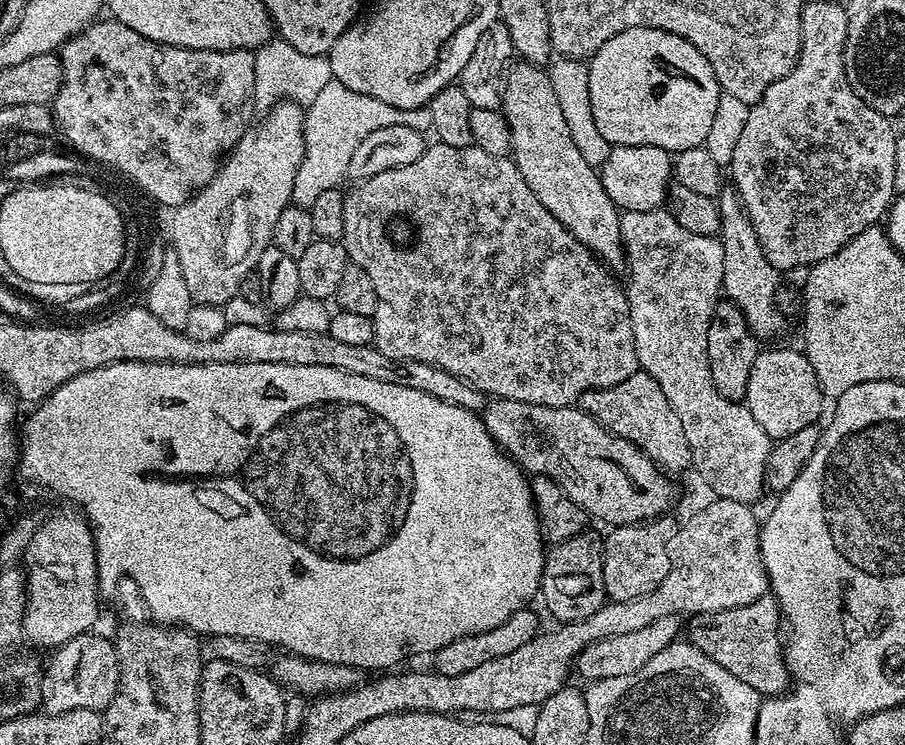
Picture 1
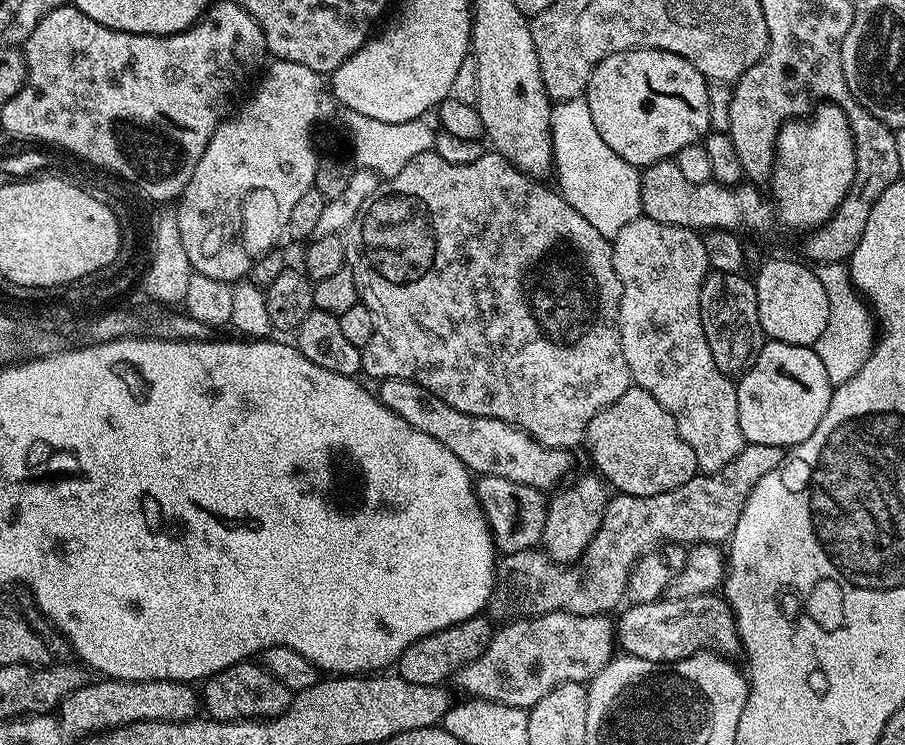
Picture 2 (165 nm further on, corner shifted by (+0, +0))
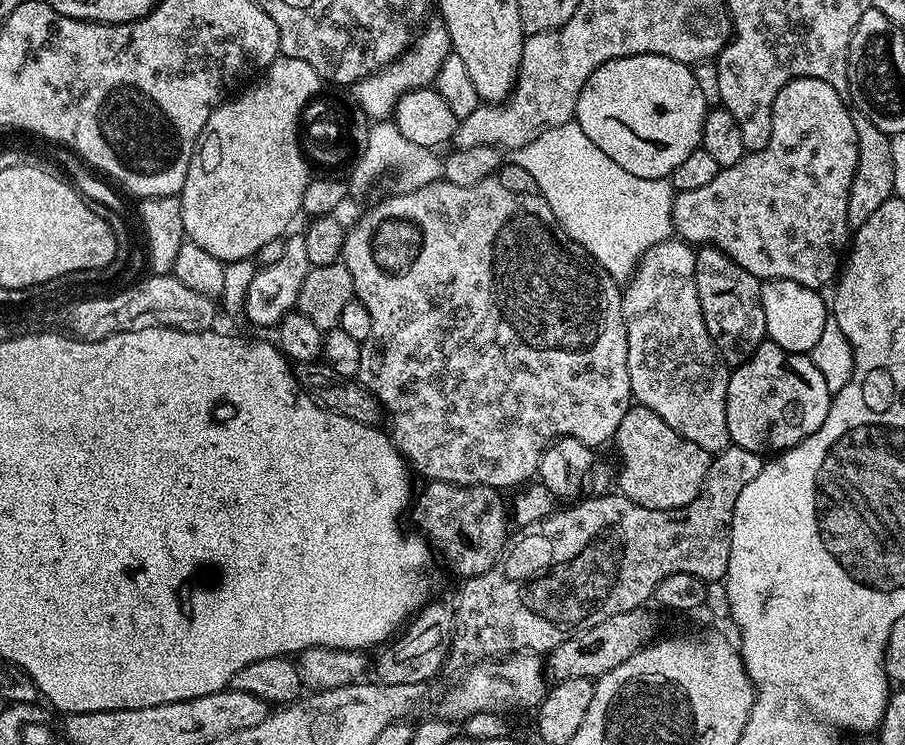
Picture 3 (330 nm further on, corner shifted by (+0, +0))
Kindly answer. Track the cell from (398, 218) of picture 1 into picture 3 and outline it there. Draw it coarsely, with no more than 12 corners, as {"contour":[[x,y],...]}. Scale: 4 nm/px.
{"contour":[[525,168],[344,237],[358,383],[516,490],[632,400],[622,288]]}

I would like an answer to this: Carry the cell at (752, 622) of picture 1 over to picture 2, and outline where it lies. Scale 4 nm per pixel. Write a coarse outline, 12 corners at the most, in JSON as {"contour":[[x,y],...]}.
{"contour":[[720,594],[633,603],[619,647],[655,664],[741,655]]}

